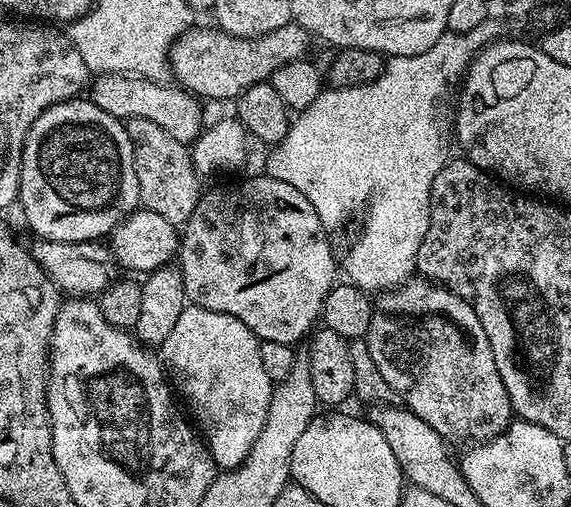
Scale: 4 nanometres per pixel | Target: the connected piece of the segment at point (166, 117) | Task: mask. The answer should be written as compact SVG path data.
M107 72L93 77L88 88L88 99L100 106L100 110L108 110L108 114L123 122L130 118L148 118L148 122L156 122L156 126L172 134L176 142L190 146L204 128L202 112L198 109L199 101L181 87L170 86L166 82L147 80L145 76L121 76Z

